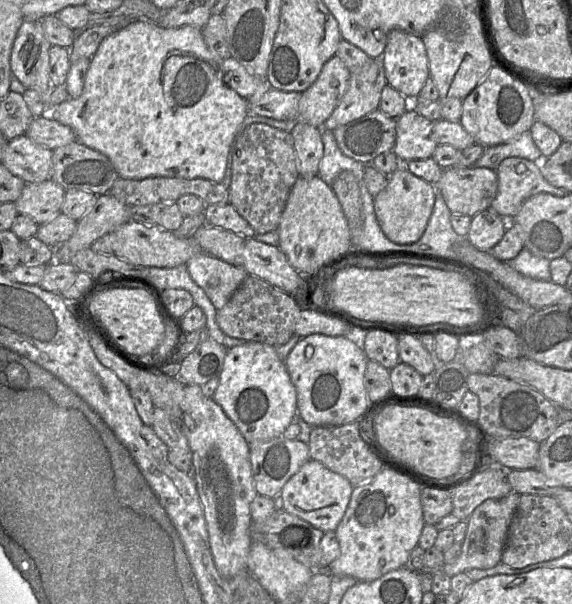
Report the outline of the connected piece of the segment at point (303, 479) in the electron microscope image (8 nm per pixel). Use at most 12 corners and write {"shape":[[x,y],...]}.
{"shape":[[309,459],[276,505],[335,531],[354,485]]}

